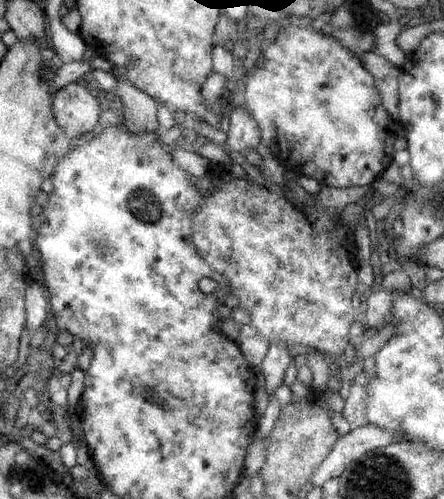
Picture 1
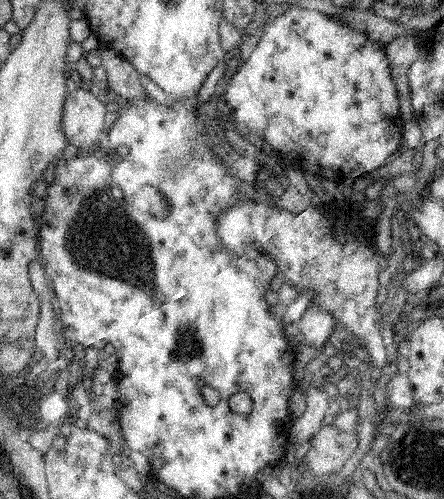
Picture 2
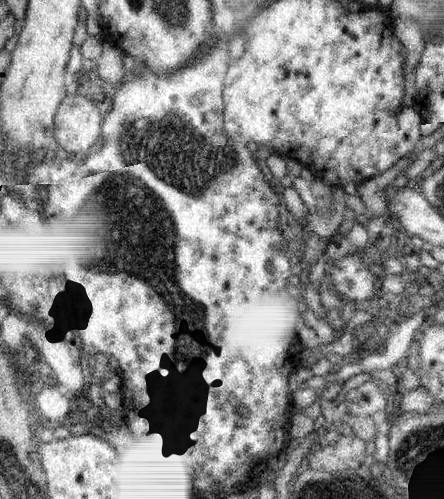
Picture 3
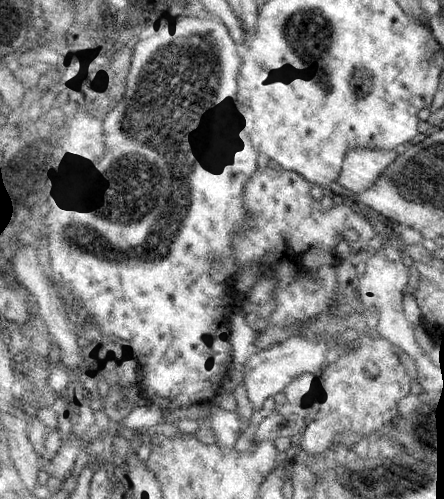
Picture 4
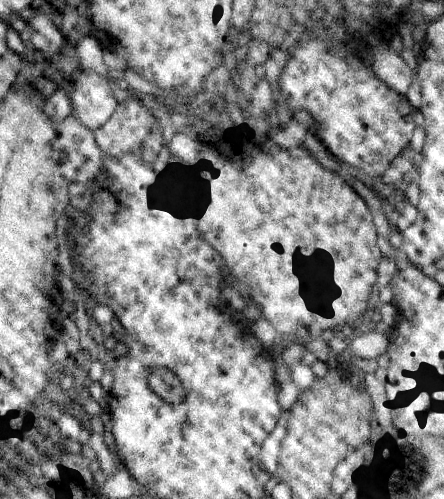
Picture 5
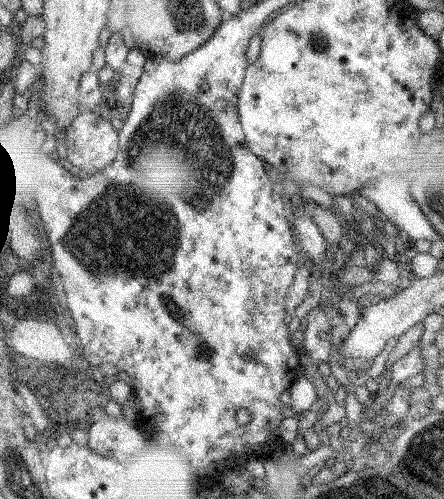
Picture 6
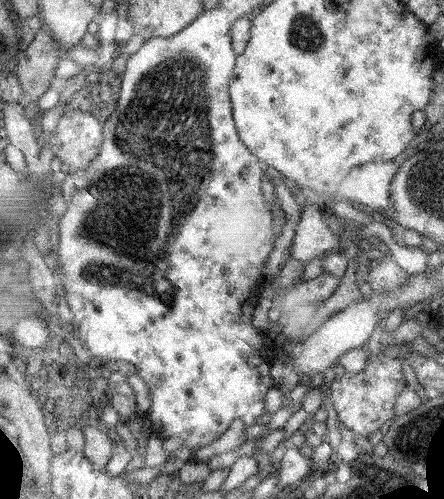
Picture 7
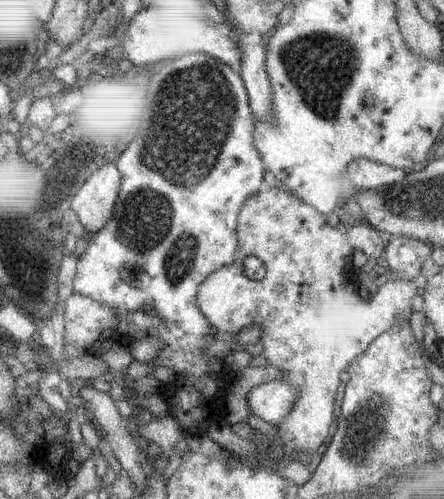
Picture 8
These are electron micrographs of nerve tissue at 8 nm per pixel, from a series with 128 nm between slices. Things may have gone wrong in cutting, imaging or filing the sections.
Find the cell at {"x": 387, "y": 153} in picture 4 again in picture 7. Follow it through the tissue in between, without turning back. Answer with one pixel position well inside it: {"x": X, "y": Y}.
{"x": 368, "y": 183}

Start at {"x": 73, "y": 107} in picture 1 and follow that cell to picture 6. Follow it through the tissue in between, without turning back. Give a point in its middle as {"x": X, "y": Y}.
{"x": 90, "y": 143}

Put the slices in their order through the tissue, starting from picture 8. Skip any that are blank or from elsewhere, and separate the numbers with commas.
8, 4, 7, 6, 3, 2, 1, 5

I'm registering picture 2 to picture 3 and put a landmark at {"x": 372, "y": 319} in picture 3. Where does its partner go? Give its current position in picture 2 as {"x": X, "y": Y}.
{"x": 370, "y": 314}

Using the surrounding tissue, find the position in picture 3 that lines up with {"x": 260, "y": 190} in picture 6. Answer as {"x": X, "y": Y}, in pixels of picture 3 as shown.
{"x": 261, "y": 184}

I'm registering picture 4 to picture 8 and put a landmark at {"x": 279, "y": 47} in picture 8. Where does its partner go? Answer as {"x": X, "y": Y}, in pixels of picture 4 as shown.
{"x": 277, "y": 16}

